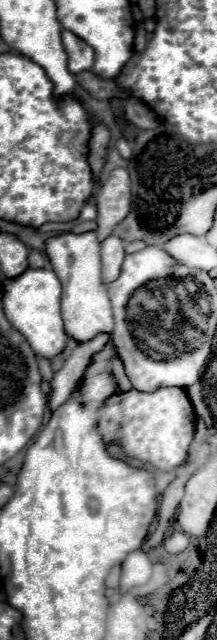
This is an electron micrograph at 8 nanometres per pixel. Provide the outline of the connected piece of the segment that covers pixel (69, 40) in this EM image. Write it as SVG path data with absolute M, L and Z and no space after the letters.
M62 31L62 43L68 55L68 69L72 73L80 73L92 67L94 63L94 49L84 43L80 37L76 37L70 31Z

